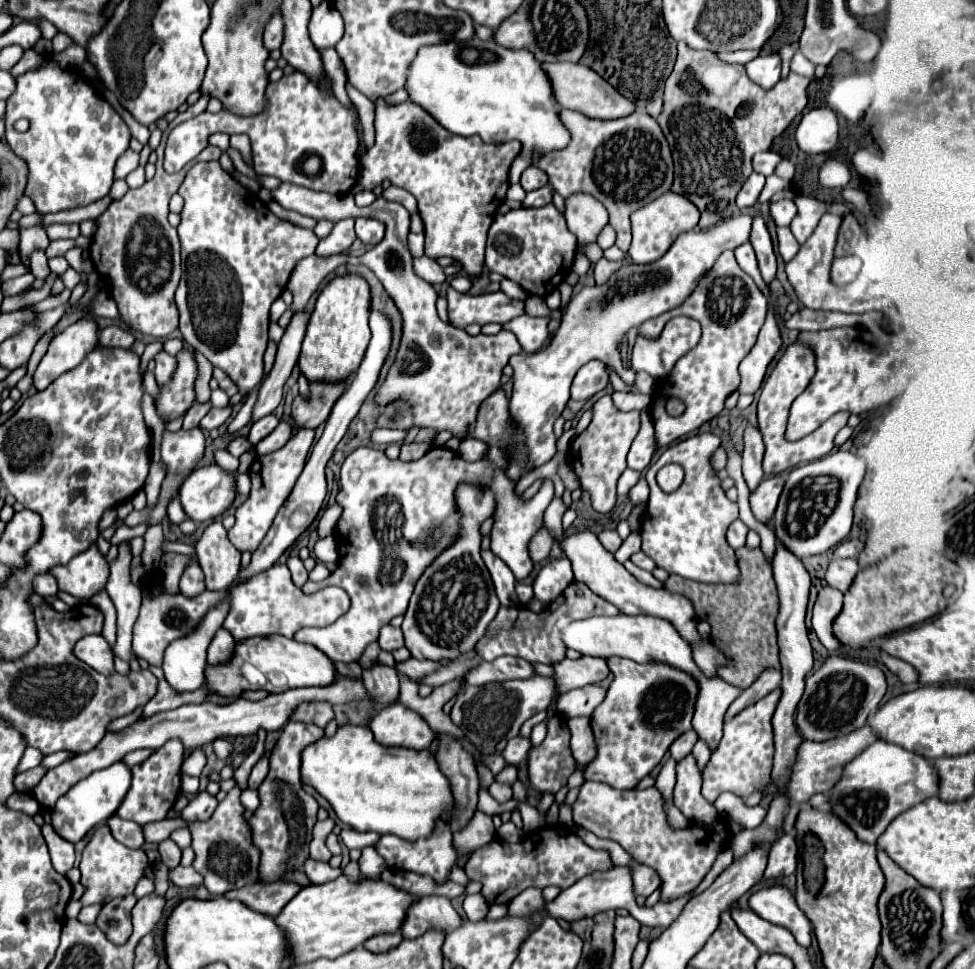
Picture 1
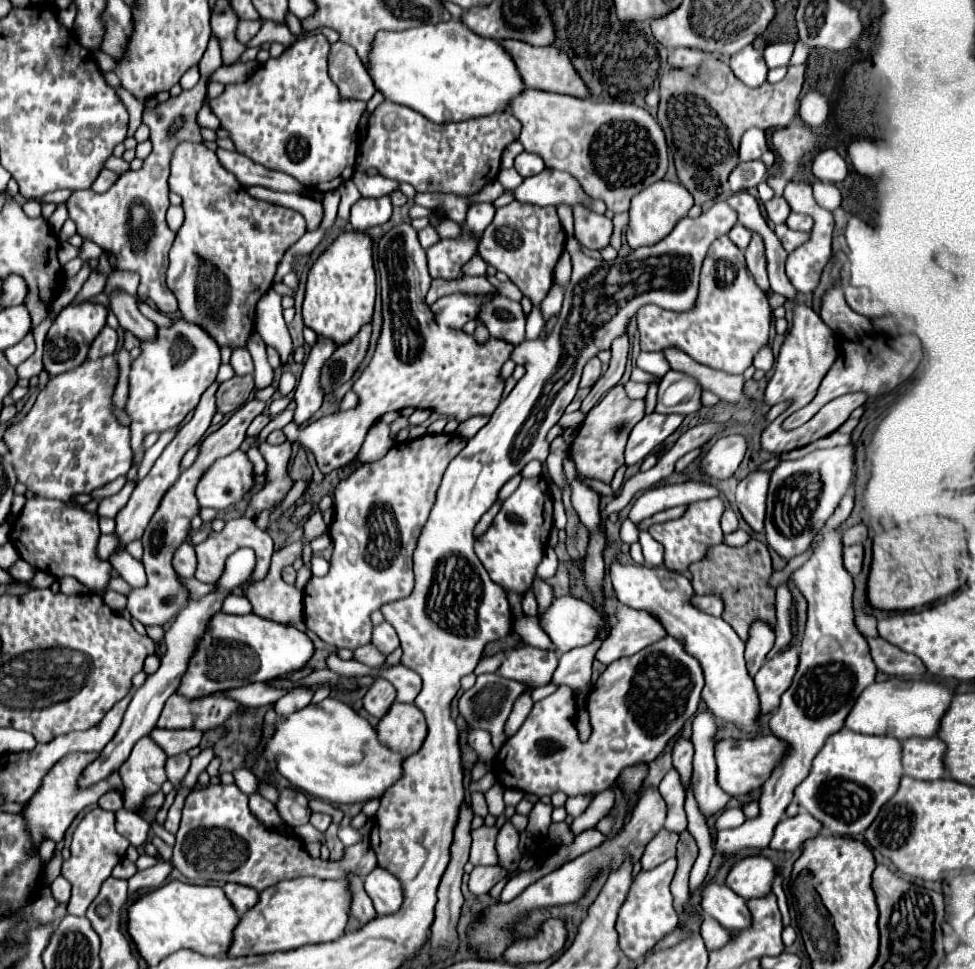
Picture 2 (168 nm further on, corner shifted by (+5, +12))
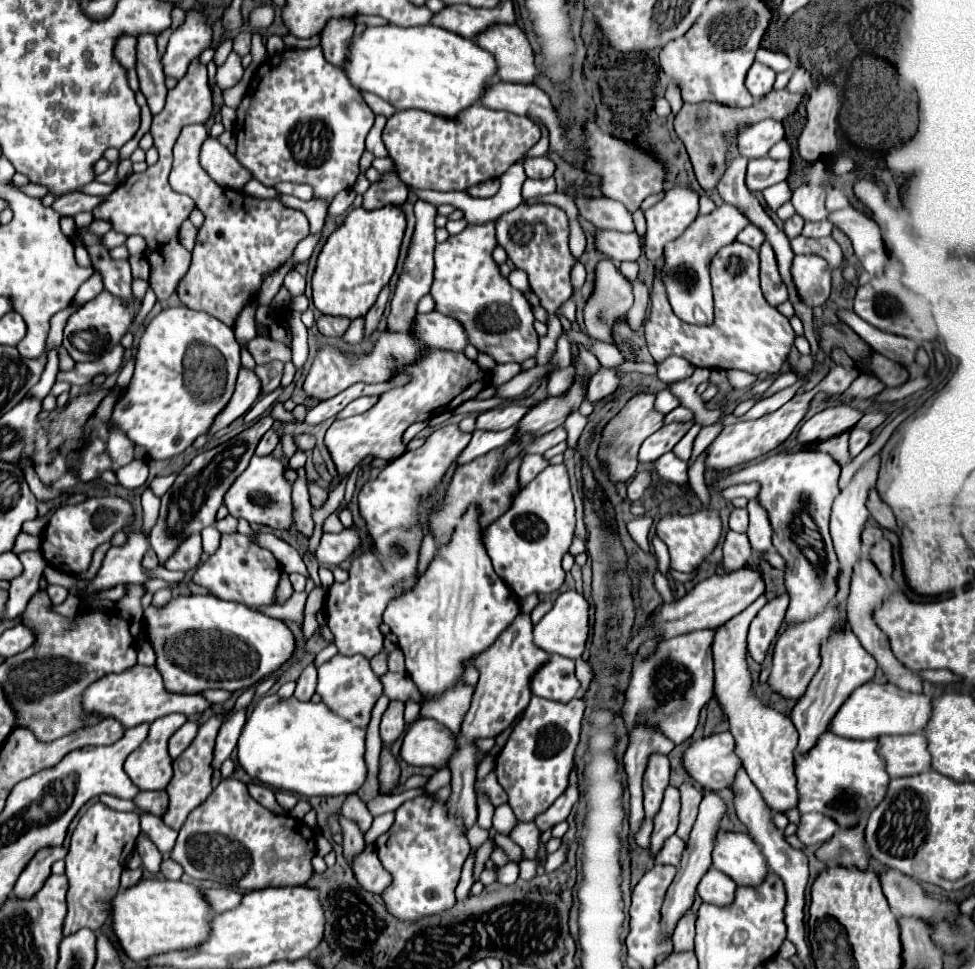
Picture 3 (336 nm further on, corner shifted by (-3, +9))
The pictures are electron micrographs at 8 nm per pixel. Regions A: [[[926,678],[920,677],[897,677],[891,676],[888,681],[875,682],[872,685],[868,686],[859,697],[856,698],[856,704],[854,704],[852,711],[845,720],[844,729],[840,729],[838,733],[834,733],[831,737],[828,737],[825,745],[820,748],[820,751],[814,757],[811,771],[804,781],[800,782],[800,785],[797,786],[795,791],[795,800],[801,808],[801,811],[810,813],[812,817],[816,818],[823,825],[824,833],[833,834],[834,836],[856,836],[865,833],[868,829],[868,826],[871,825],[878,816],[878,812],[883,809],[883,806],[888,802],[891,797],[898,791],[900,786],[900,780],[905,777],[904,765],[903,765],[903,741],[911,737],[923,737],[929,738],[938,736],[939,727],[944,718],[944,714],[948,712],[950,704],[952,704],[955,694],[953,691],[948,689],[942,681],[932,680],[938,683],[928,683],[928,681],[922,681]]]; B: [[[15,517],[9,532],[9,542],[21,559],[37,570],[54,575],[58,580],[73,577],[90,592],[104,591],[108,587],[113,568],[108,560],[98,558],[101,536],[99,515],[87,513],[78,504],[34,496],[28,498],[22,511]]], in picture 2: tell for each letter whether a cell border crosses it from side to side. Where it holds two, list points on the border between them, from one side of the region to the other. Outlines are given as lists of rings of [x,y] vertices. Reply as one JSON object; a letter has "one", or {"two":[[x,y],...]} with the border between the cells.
{"A":{"two":[[845,727],[847,726],[865,734],[887,734],[902,741]]},"B":"one"}

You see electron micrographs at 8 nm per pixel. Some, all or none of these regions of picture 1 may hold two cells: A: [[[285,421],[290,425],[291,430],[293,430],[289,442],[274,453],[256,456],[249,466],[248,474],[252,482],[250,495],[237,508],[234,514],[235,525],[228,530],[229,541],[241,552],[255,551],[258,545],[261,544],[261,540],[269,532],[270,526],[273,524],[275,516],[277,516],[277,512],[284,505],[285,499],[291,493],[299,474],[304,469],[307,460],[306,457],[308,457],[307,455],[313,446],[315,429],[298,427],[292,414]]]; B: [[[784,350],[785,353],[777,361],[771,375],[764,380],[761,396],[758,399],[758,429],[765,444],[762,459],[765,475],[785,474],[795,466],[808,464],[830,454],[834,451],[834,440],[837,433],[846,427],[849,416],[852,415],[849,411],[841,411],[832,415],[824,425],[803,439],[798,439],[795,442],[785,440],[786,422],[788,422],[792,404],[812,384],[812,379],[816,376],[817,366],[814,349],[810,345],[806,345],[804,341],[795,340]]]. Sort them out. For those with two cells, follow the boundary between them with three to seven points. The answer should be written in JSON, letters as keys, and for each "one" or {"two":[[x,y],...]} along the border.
{"A":"one","B":"one"}

